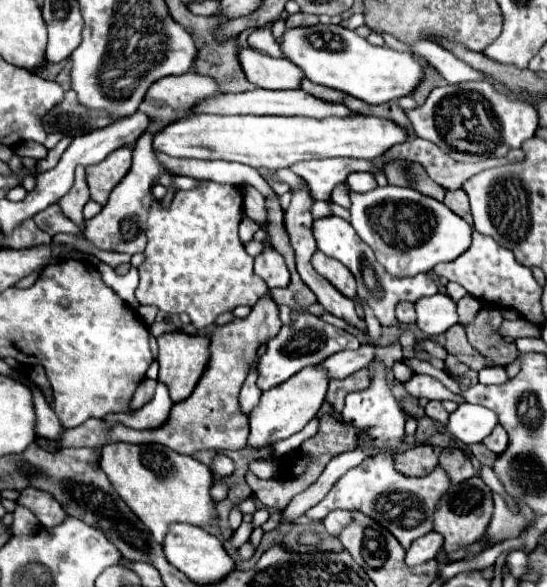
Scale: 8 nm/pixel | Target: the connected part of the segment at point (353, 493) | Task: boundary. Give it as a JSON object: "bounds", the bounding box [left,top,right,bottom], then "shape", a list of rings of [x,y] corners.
{"bounds":[305,451,451,549],"shape":[[[379,451],[369,459],[365,459],[361,465],[349,469],[333,485],[333,489],[325,495],[325,499],[315,507],[311,507],[305,515],[321,521],[329,511],[335,509],[361,511],[363,515],[369,515],[385,529],[389,529],[397,537],[397,541],[407,549],[413,539],[433,529],[433,511],[437,507],[437,499],[441,499],[441,495],[449,491],[449,487],[451,487],[451,479],[449,475],[445,475],[445,471],[441,471],[439,465],[435,467],[435,471],[431,471],[421,479],[409,479],[407,475],[401,475],[395,469],[393,453]]]}

